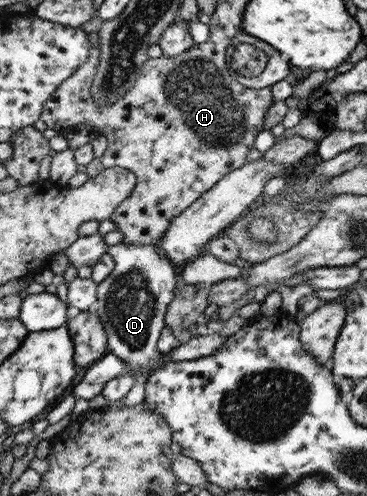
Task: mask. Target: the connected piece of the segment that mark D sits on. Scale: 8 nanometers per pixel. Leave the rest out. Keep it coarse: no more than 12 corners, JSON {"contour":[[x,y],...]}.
{"contour":[[156,245],[109,246],[93,309],[131,374],[156,343],[180,278]]}

